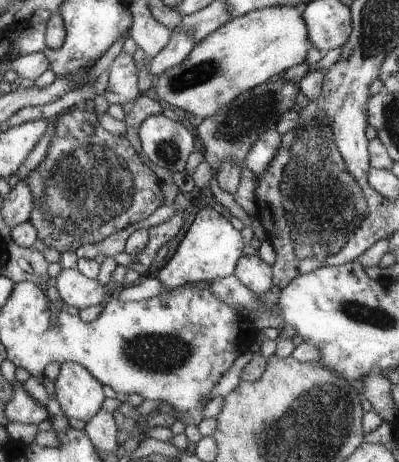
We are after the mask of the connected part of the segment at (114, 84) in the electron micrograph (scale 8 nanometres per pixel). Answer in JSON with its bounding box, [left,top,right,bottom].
[103,52,141,105]

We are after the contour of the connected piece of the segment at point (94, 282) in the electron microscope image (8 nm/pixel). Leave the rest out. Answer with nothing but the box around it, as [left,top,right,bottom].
[49,269,106,310]

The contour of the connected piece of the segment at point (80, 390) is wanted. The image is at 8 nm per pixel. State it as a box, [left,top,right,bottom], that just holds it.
[54,362,102,421]

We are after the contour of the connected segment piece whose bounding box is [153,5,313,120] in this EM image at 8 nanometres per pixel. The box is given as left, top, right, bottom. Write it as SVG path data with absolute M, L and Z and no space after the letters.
M275 5L255 9L242 17L231 19L202 43L196 45L184 63L170 68L160 76L155 75L153 96L172 108L180 108L194 115L194 118L197 116L204 120L216 115L222 107L233 103L244 92L253 90L274 78L279 78L289 68L306 61L308 50L313 44L302 10L304 10L304 5Z

